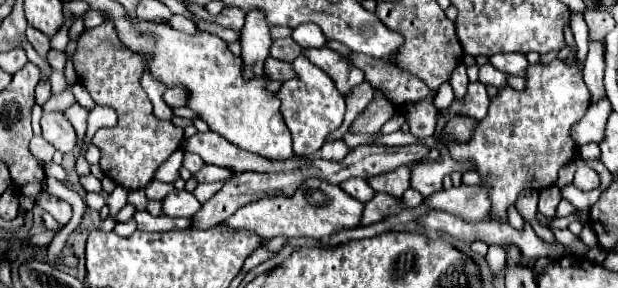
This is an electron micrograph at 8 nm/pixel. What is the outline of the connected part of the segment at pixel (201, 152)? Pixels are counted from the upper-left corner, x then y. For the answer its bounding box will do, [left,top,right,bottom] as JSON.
[183,132,307,172]

